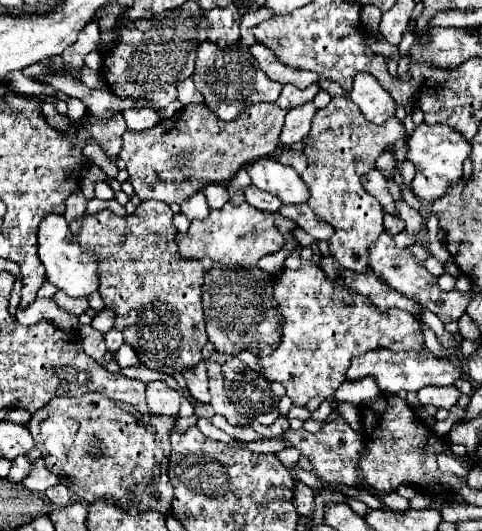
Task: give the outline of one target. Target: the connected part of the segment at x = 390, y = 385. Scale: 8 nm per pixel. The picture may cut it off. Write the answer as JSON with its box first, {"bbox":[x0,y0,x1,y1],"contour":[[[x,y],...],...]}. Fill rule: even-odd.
{"bbox":[345,348,463,394],"contour":[[[377,348],[373,352],[365,352],[361,356],[355,356],[351,360],[351,366],[349,366],[347,374],[345,374],[347,380],[361,380],[365,376],[375,378],[379,388],[381,388],[381,392],[397,394],[399,390],[417,392],[423,386],[431,386],[431,384],[437,384],[437,386],[453,384],[463,376],[463,370],[453,366],[447,358],[435,356],[429,350],[421,350],[421,352],[413,352],[413,350],[411,352],[391,352],[387,348]]]}

